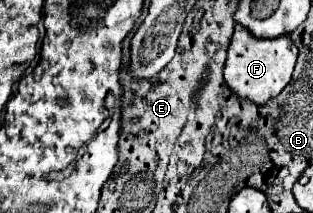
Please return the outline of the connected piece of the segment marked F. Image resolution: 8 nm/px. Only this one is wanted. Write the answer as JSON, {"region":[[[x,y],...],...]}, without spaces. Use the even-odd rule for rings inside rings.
{"region":[[[235,26],[235,34],[231,38],[223,68],[225,84],[237,98],[251,100],[255,106],[263,106],[269,100],[277,98],[281,90],[291,82],[295,60],[297,60],[297,48],[293,46],[289,36],[279,36],[273,40],[253,38],[249,30],[245,30],[243,26]]]}

